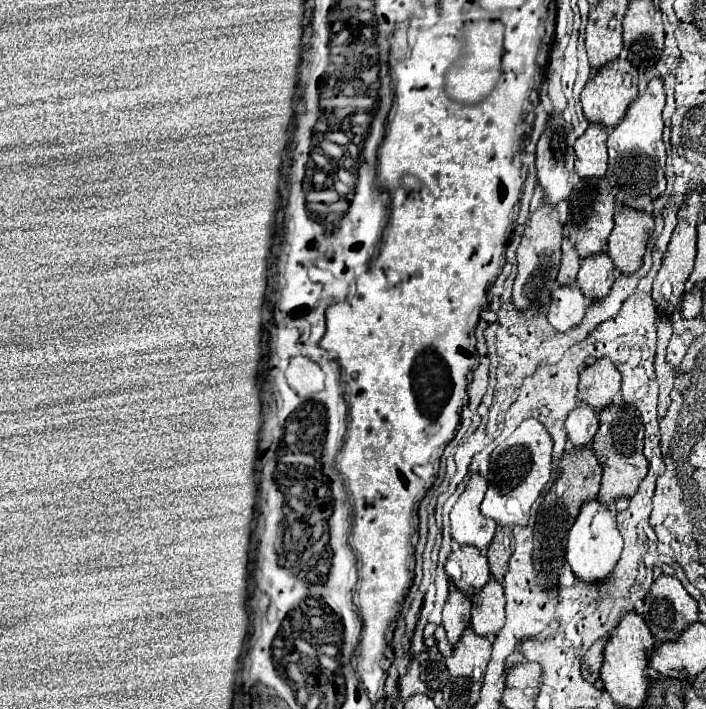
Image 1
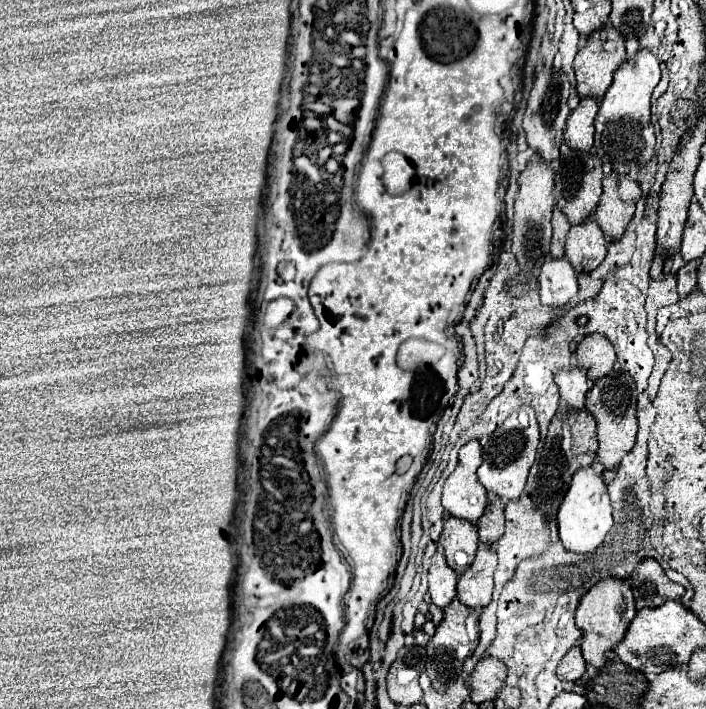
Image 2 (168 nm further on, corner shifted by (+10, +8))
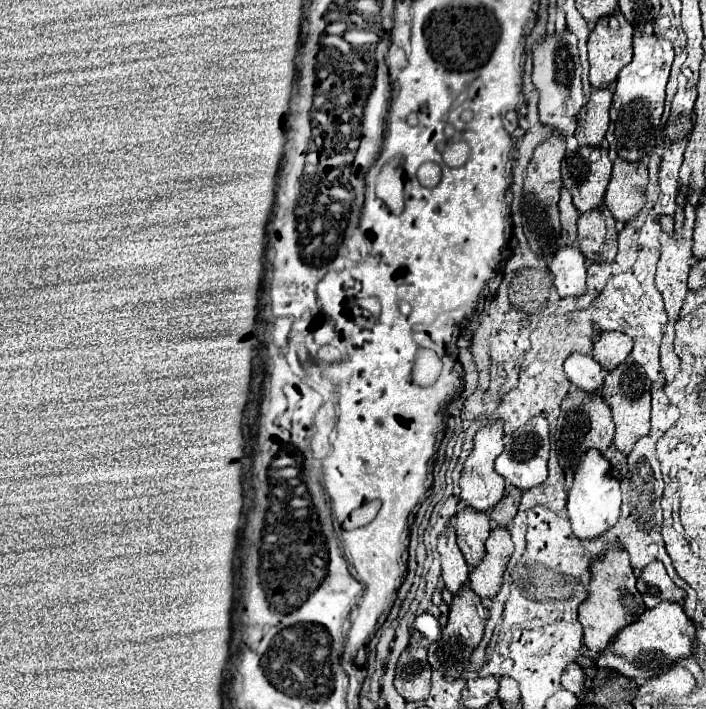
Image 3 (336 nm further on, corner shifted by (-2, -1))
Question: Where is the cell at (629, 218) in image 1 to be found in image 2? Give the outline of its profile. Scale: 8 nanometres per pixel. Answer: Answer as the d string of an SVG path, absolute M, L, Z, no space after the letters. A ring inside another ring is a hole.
M610 174L602 180L602 184L604 194L596 210L596 220L608 242L616 242L624 236L626 226L634 218L636 202L640 200L642 192L638 182L630 180L630 176Z

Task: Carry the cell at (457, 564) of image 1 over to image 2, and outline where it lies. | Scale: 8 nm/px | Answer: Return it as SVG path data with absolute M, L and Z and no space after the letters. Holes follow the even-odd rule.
M448 516L444 520L444 530L442 530L442 536L440 536L440 546L444 550L448 566L458 572L458 566L454 562L454 554L458 550L466 552L468 554L468 564L470 564L474 560L476 548L478 548L478 530L470 522L464 522L464 520Z

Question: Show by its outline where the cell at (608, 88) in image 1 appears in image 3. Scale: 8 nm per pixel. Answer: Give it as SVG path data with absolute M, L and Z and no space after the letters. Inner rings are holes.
M616 11L616 17L620 21L616 31L610 29L608 21L602 17L588 37L588 61L590 61L592 87L612 85L616 81L616 75L620 73L620 69L632 61L632 25L624 19L624 15L620 15L620 11Z

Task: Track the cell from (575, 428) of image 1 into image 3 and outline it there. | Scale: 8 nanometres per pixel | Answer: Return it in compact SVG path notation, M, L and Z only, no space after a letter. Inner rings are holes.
M572 353L564 361L564 371L566 371L570 383L586 393L594 393L604 385L606 371L600 367L600 363L594 361L592 355Z

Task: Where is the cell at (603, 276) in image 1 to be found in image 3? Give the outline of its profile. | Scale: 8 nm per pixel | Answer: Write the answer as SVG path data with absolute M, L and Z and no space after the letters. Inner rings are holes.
M608 207L586 211L578 219L578 245L588 263L612 261L616 255L616 219Z

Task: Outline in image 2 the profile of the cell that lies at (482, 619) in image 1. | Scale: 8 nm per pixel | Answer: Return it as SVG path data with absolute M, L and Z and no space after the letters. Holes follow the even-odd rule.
M480 544L472 566L458 580L458 600L472 610L482 610L492 598L496 550Z

